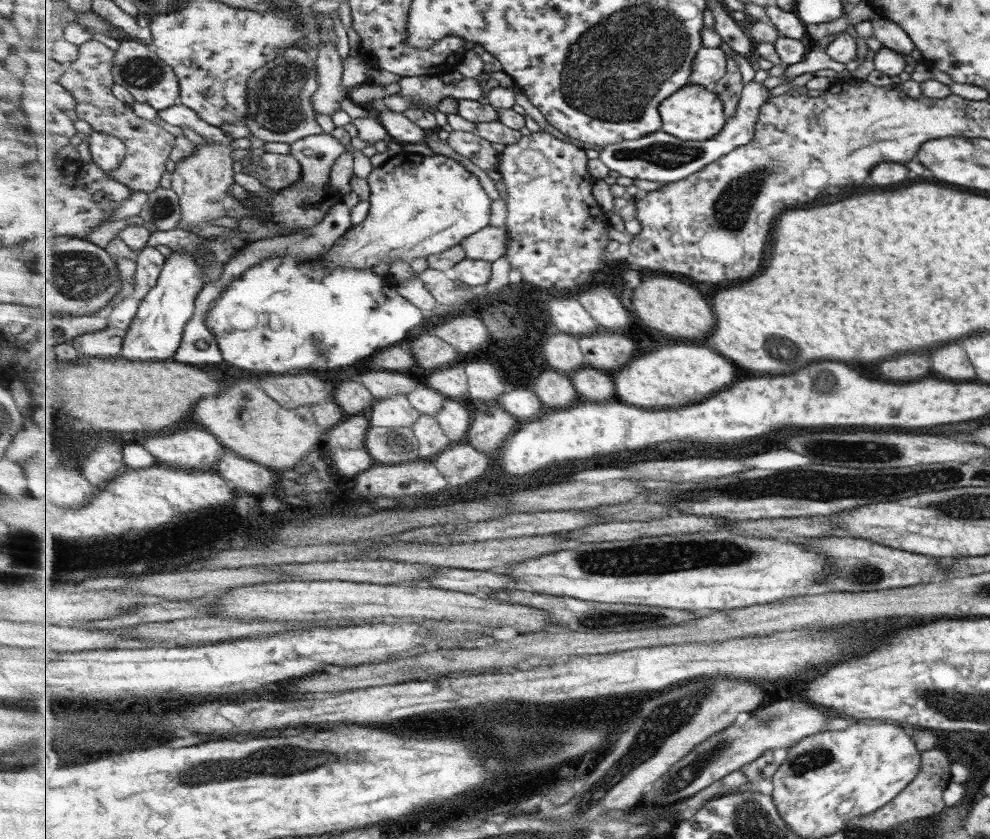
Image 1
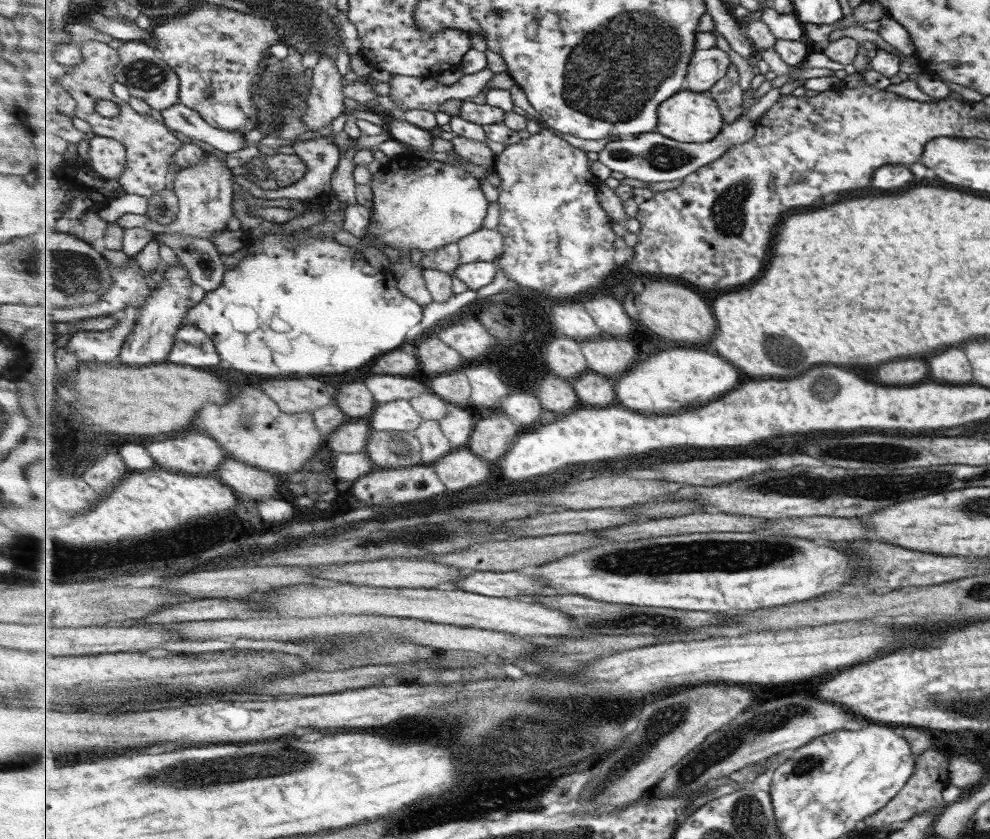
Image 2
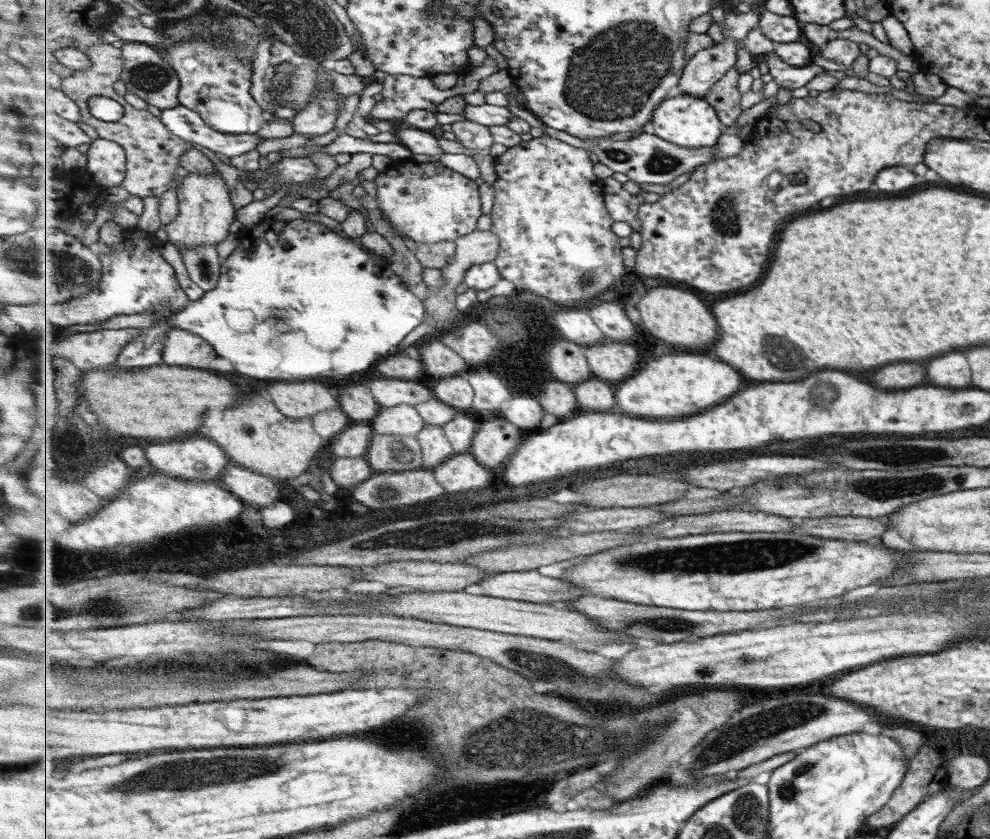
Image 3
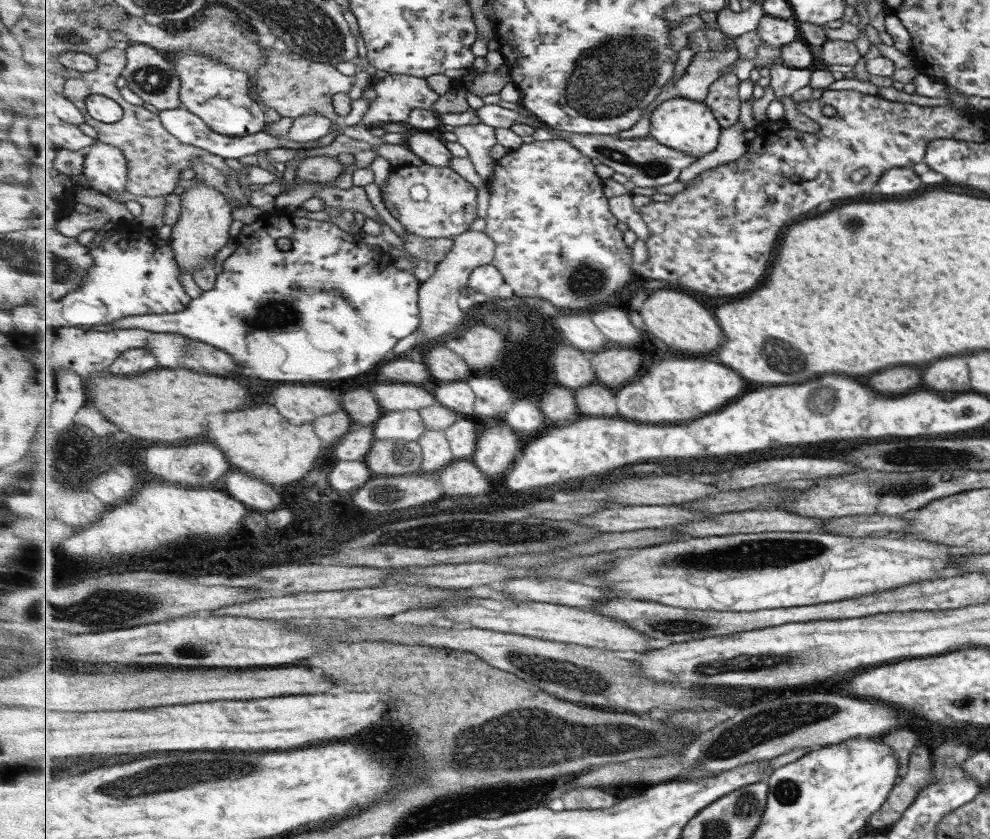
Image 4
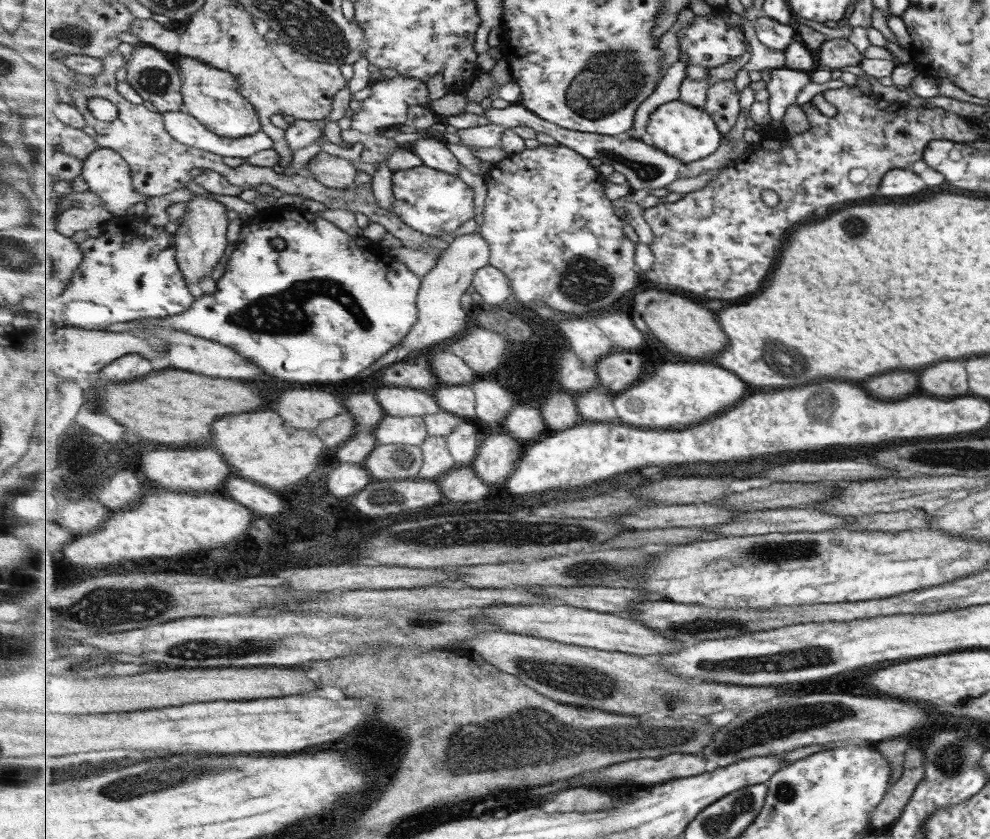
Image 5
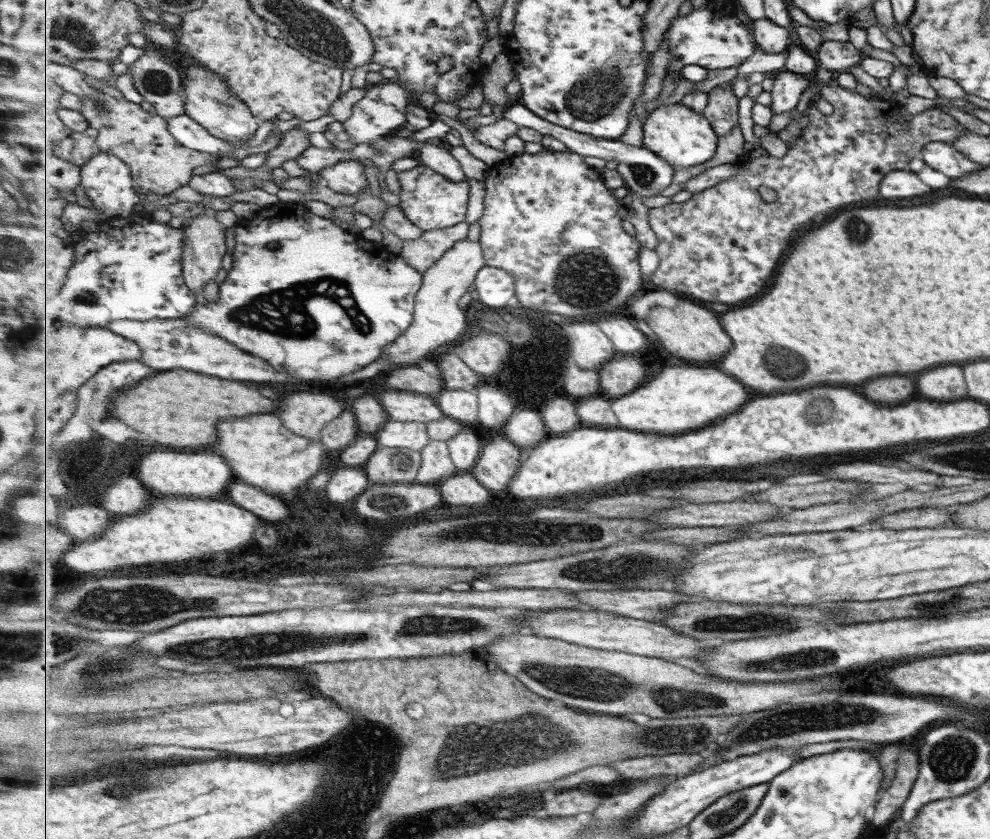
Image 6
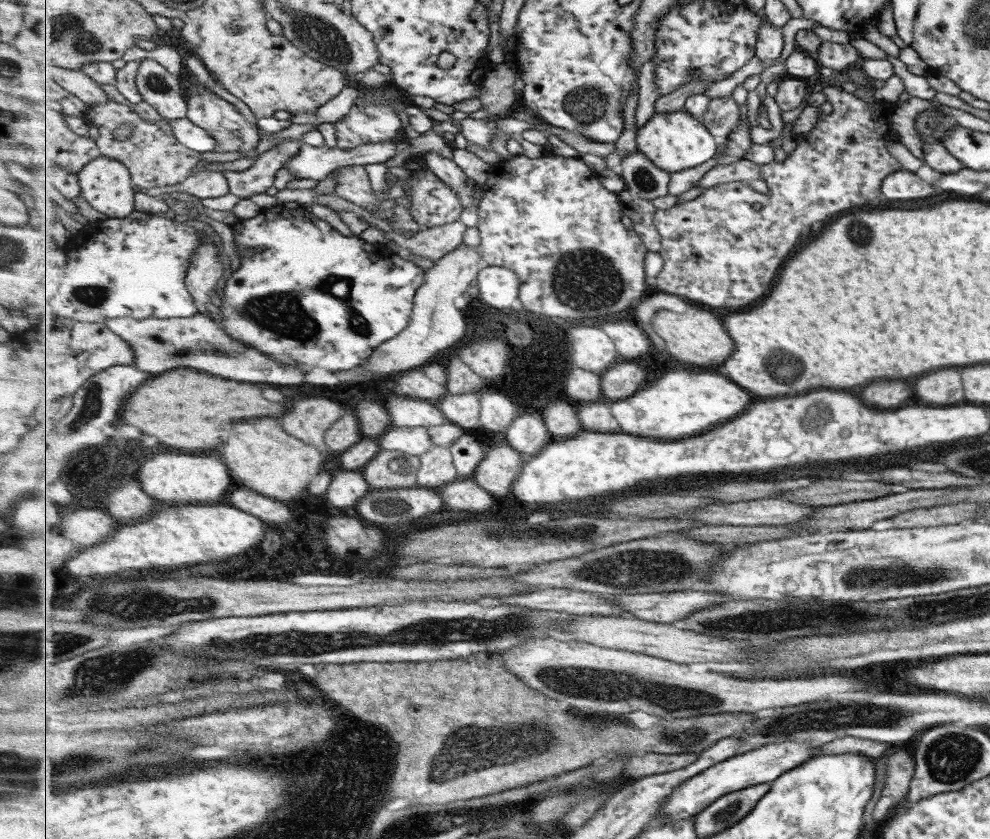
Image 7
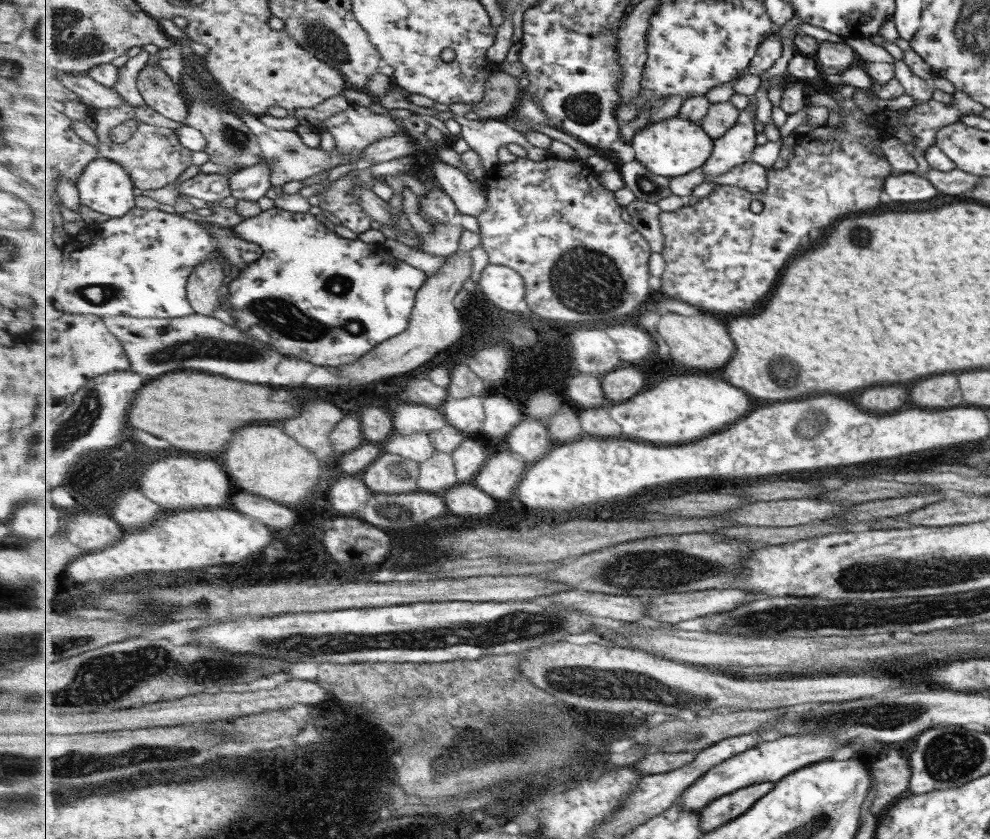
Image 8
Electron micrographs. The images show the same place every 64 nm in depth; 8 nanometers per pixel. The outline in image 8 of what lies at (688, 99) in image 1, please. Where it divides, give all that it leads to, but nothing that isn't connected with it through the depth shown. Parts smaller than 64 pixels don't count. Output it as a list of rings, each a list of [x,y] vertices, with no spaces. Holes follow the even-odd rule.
[[[677,114],[661,122],[648,123],[643,129],[636,131],[631,143],[635,150],[635,158],[651,172],[672,179],[704,166],[714,154],[716,139],[700,124],[679,118]]]

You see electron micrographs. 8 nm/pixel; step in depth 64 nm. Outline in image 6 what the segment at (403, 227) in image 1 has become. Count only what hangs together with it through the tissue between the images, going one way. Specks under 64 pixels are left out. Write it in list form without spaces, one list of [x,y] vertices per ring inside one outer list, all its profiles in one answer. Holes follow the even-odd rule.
[[[418,165],[397,173],[400,183],[400,207],[407,218],[424,231],[441,230],[466,220],[472,196],[470,182],[452,181],[449,177],[427,165]]]

